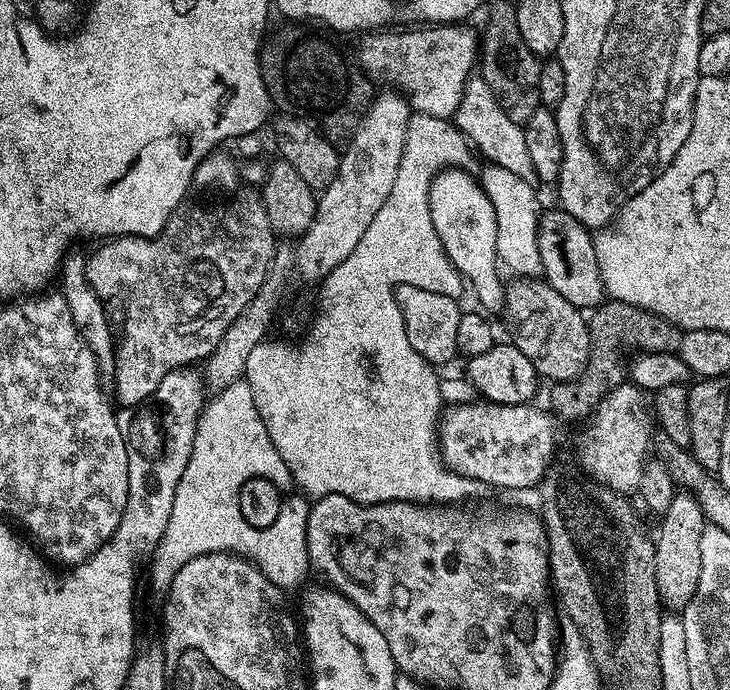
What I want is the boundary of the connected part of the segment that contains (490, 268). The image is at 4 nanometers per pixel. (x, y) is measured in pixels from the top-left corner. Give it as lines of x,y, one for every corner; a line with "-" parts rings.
447,168
437,173
429,190
430,216
438,238
450,262
462,275
467,287
472,288
476,300
485,313
499,313
504,307
505,281
500,281
495,240
498,232
494,206
484,193
484,187
471,171

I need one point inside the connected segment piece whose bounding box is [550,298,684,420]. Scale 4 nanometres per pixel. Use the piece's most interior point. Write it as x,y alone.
617,322

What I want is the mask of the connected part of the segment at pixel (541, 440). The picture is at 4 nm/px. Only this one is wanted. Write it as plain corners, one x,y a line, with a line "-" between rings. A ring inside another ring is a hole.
476,398
468,404
453,404
443,409
438,425
440,457
452,472
476,481
477,485
489,484
492,488
532,488
544,479
545,472
553,463
552,451
556,448
557,417
551,411
543,412
527,404
492,404

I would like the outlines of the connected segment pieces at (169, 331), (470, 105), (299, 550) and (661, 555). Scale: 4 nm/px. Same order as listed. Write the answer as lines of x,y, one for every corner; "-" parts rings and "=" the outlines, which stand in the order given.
239,192
235,193
237,196
233,200
228,200
221,208
212,208
209,212
200,204
194,205
193,208
181,207
168,219
164,229
156,236
118,236
101,243
104,245
96,253
88,256
86,278
92,289
102,298
117,296
124,303
124,329
121,332
119,329
118,332
116,375
114,377
117,400
115,403
120,408
138,408
141,404
151,401
154,390
158,390
158,382
162,382
166,374
170,374
176,368
186,368
207,360
218,346
222,334
226,334
226,330
234,322
234,318
238,318
238,314
242,314
242,310
246,310
246,306
251,304
252,299
258,294
258,286
262,286
262,278
266,278
266,270
270,266
272,255
276,252
278,237
270,226
270,218
266,214
263,199
257,193
255,196
252,192
=
473,75
466,90
462,94
462,102
458,106
454,123
460,129
473,149
487,163
502,166
502,170
510,170
510,174
518,174
518,178
532,182
536,180
534,162
530,162
530,153
526,150
524,129
508,117
505,105
496,99
493,85
485,82
483,75
=
241,378
236,380
230,386
219,389
215,393
216,396
207,401
204,405
203,412
200,413
198,422
196,423
196,433
194,434
194,450
190,450
190,462
186,462
186,470
182,470
182,482
178,482
178,490
174,490
174,510
170,510
170,523
166,525
166,534
162,534
160,545
156,547
155,552
150,557
152,563
152,576
161,586
171,584
174,574
178,574
178,570
186,562
190,562
190,558
198,558
202,554
214,554
215,552
232,552
236,556
245,556
250,563
256,564
262,570
262,574
266,574
266,578
270,578
270,582
274,582
274,586
278,586
282,590
288,588
296,588
304,580
304,575
309,575
310,565
308,562
308,551
306,550
306,522
308,521
309,501
304,500
288,500
285,499
280,506
278,518
274,518
274,522
270,522
270,526
265,528
255,528
250,526
250,522
246,522
246,518
242,518
242,510
238,510
238,494
242,490
242,486
246,482
250,482
250,478
266,478
270,482
274,482
276,487
281,490
287,490
293,487
294,481
290,474
290,466
286,466
286,462
282,462
282,454
278,454
278,450
274,450
274,442
270,442
270,434
266,430
266,422
262,422
262,414
258,414
258,406
254,406
254,394
250,394
250,386
247,379
=
683,490
676,491
670,502
670,510
662,513
659,520
660,529
654,532
654,570
658,594
665,609
682,610
698,590
698,574
702,570
702,530
706,527
706,521
692,493

